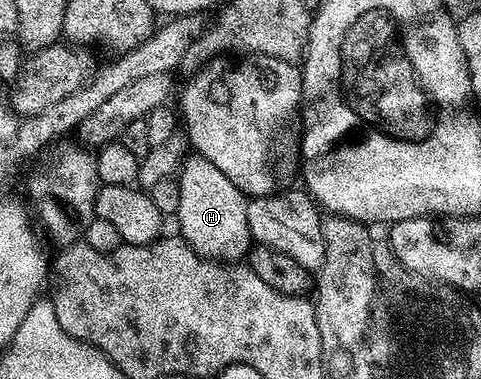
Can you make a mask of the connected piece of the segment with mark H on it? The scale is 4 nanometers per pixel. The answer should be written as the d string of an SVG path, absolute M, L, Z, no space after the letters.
M198 153L188 154L184 159L177 182L181 193L178 234L182 239L204 259L228 265L242 260L253 246L247 216L248 196L217 169L213 161Z

